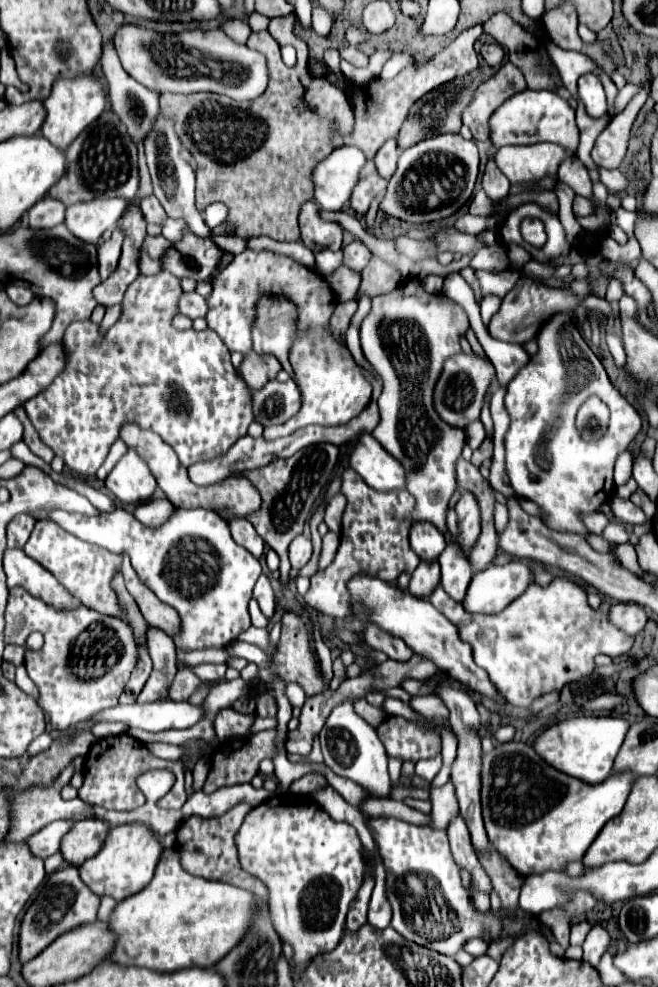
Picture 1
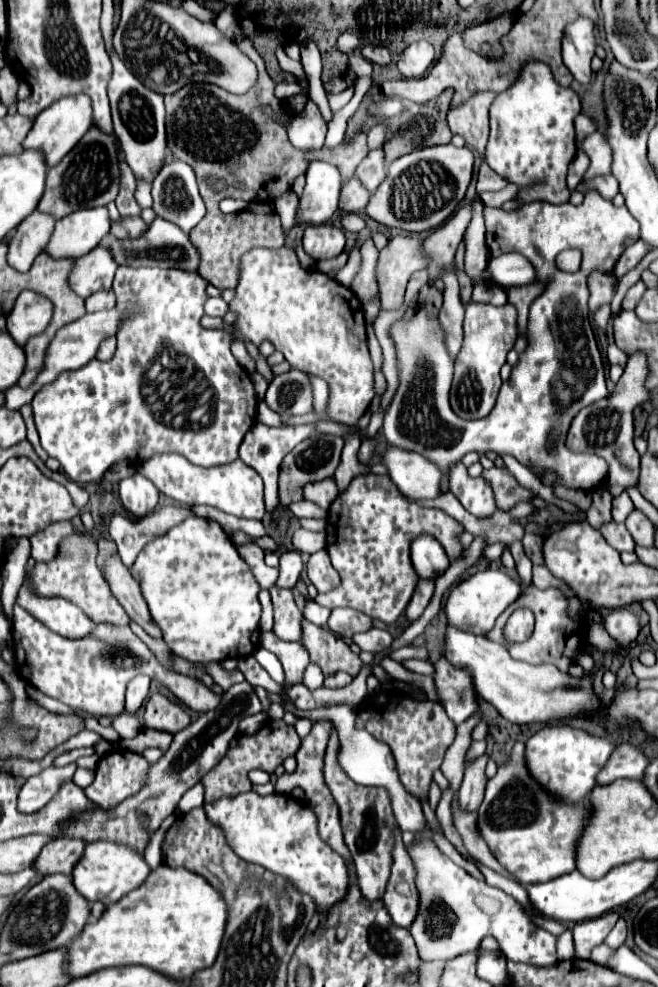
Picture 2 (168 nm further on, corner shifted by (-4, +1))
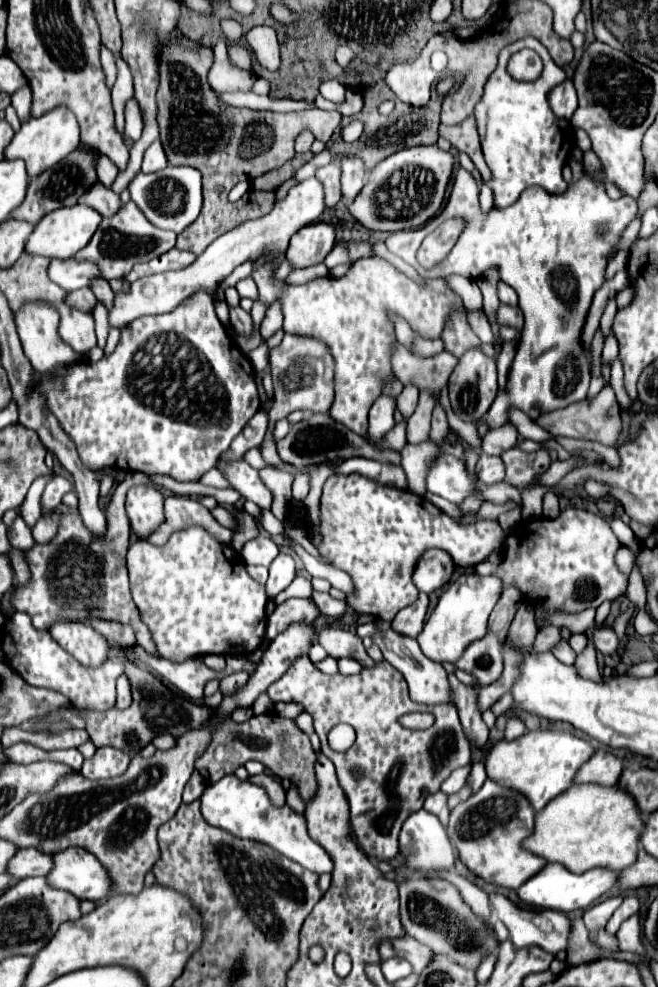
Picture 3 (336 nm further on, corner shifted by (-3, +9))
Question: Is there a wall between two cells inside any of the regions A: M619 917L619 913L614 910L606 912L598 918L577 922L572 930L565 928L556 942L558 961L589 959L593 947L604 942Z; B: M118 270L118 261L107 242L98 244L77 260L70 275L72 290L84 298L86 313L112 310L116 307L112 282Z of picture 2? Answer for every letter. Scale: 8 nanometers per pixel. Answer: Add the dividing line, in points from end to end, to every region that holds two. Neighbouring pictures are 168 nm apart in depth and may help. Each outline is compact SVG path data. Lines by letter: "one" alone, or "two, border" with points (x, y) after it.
A: two, border (572, 930), (573, 944), (574, 958)
B: two, border (111, 289), (100, 289), (84, 299)

